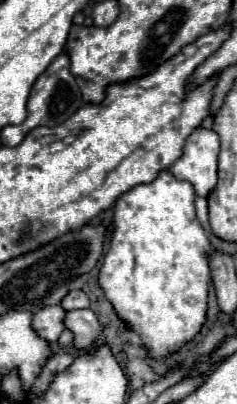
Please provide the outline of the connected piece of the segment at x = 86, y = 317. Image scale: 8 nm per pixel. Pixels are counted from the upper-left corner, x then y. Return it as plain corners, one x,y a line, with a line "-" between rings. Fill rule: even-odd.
91,309
67,311
65,327
73,333
73,347
79,351
89,351
101,335
101,325

